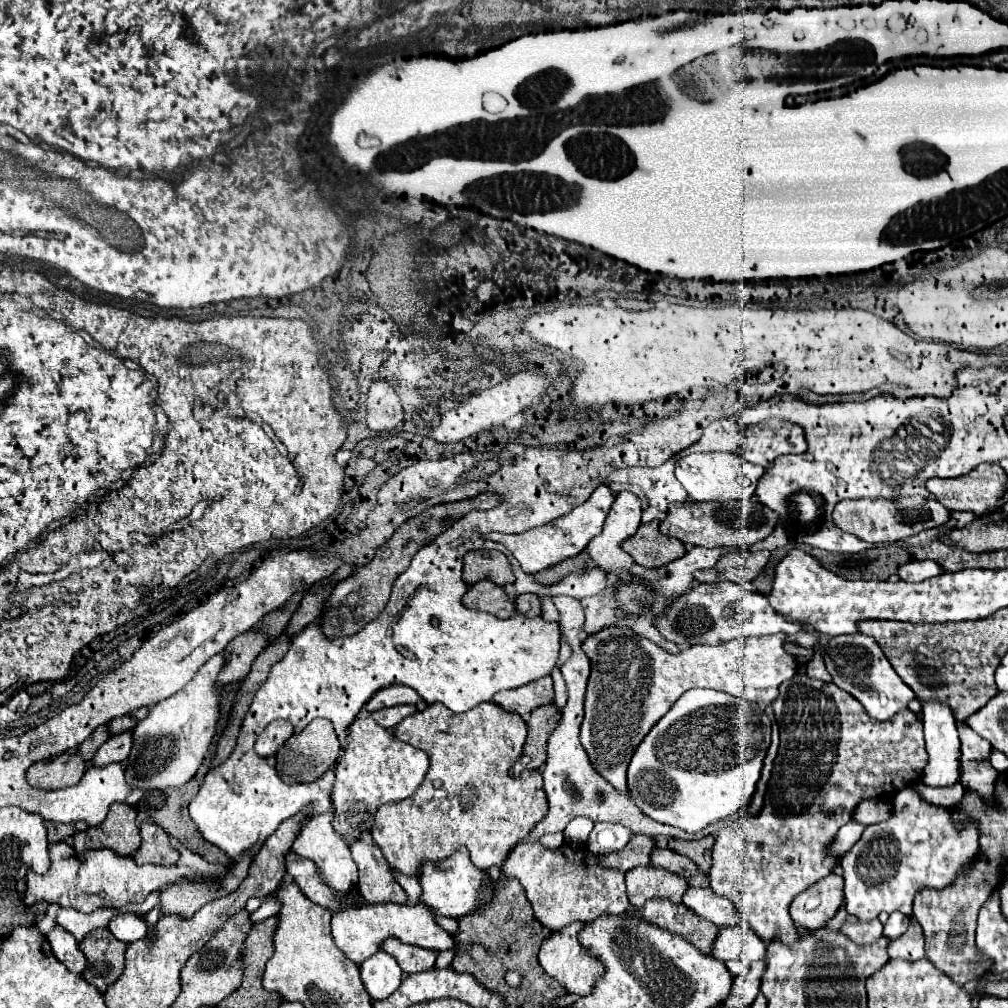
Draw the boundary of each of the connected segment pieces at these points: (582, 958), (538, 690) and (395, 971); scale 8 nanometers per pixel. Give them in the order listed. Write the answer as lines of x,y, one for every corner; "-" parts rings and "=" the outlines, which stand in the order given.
575,921
567,927
563,927
557,933
551,933
551,937
547,937
541,945
539,951
539,963
545,969
545,973
549,977
553,977
555,981
559,981
569,993
575,993
579,997
587,997
593,993
595,983
599,981
599,977
605,973
605,967
601,961
597,961
595,955
591,955
589,951
585,951
585,947
579,943
579,933
585,929
583,921
=
547,675
547,677
541,677
537,681
531,681
523,687
519,687
519,689
499,691
499,695
495,695
493,701
507,711
513,711
521,717
529,717
529,713
535,707
553,703
553,679
=
377,951
369,959
365,959
359,969
365,991
373,1001
387,999
387,995
391,995
403,979
403,971
397,965
397,959
393,955
387,955
385,951

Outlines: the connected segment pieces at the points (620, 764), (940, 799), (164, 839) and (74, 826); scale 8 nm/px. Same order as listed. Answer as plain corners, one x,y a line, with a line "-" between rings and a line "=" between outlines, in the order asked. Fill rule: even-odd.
605,627
587,637
583,651
591,659
591,679
579,737
591,765
619,793
629,795
627,767
637,745
689,689
705,687
747,699
749,703
771,705
779,695
779,685
795,675
795,657
783,651
787,639
785,633
741,637
721,645
693,645
671,655
629,627
=
915,781
915,783
911,783
909,787
913,787
925,801
935,803
935,805
939,805
939,807
957,805
965,793
961,783
957,783
957,785
953,785
953,787
935,788
925,785
923,781
=
155,823
141,825
141,847
133,855
133,859
143,863
157,863
157,865
175,865
179,859
179,851
171,847
169,835
=
81,821
79,823
67,823
67,825
61,825
61,823
45,823
45,827
47,827
47,839
49,839
49,843
67,841
75,833
87,829
87,825
81,823

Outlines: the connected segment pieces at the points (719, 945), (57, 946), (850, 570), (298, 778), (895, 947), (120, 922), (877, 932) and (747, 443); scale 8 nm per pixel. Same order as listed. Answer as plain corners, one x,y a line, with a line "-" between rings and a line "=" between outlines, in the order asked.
747,925
721,929
711,951
711,955
719,961
731,961
731,959
757,961
763,959
765,953
767,953
765,943
=
55,927
49,935
49,945
53,949
53,955
75,975
81,975
87,967
87,959
83,955
83,951
79,949
75,937
71,933
67,933
63,927
=
897,543
889,545
889,547
879,547
879,549
869,549
863,553
855,553
855,555
843,555
843,553
827,553
823,549
813,549
811,551
829,571
835,571
837,575
841,575
843,579
875,579
879,577
879,581
889,579
893,573
897,573
897,567
903,565
909,555
903,547
899,547
=
313,719
301,733
295,733
289,739
289,743
285,743
279,749
279,755
275,757
277,759
277,773
289,785
313,783
337,763
339,755
341,755
341,745
339,745
335,729
333,729
333,723
327,719
=
911,919
909,923
909,929
891,943
891,951
889,955
893,959
921,959
925,957
925,951
923,951
923,927
919,927
919,923
915,919
=
119,913
111,919
109,931
125,943
133,943
147,935
147,921
143,915
137,913
=
877,919
871,923
843,923
839,931
849,937
855,945
865,947
877,943
877,939
883,937
883,923
879,923
=
769,421
747,431
741,445
741,455
753,465
769,469
779,455
803,453
805,449
807,443
801,427
785,421

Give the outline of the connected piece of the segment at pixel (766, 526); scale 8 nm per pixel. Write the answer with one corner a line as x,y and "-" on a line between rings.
757,497
747,501
727,501
727,503
697,503
687,501
685,505
671,505
665,521
659,531
663,535
675,537
685,545
701,545
701,547
747,547
757,541
769,537
775,527
781,523
779,513
759,503

